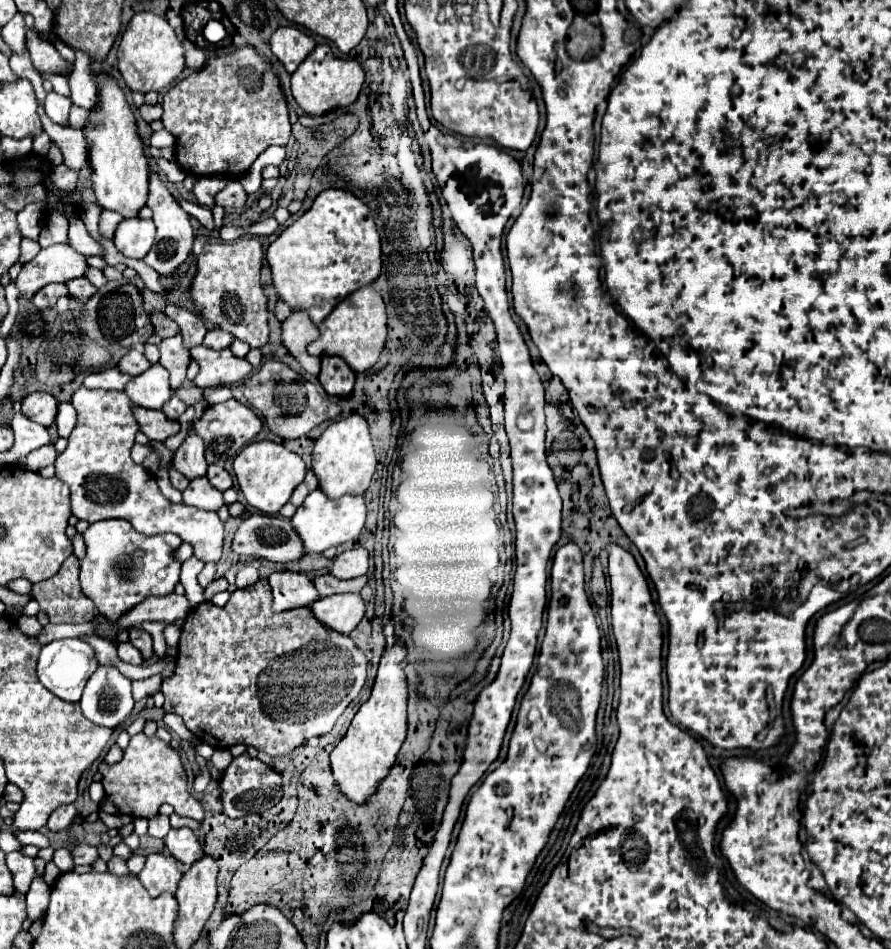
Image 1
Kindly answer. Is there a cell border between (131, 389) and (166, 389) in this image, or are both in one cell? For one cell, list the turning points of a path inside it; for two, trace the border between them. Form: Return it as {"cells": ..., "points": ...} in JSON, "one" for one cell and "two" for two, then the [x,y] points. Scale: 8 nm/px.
{"cells":"one","points":[[162,386]]}

